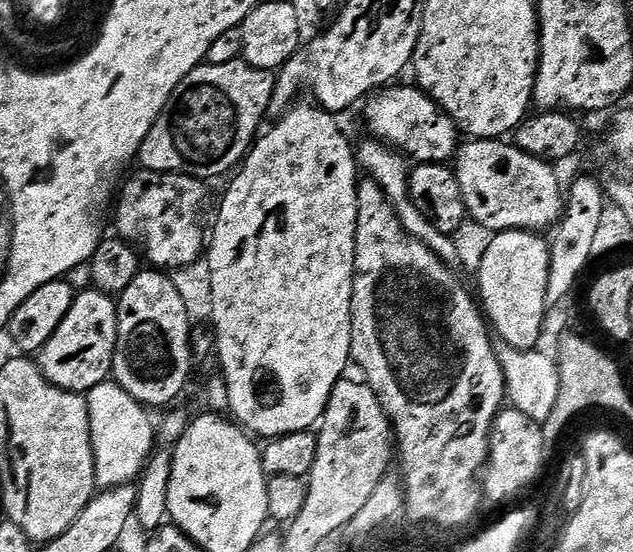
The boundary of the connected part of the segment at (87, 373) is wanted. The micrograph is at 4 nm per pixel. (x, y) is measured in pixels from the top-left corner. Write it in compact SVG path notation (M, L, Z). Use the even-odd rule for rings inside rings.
M80 291L75 297L69 314L57 326L53 338L37 354L37 363L44 376L59 388L68 392L86 394L112 375L111 363L115 357L117 342L117 318L119 309L116 301L106 292Z

